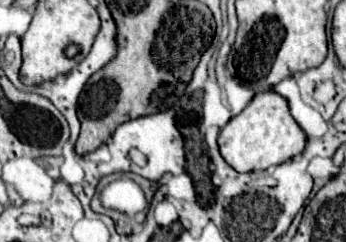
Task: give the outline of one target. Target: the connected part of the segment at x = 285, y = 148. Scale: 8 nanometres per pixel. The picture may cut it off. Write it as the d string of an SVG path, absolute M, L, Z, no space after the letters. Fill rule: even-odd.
M264 91L254 95L250 105L236 117L232 117L218 135L218 147L228 165L236 171L256 171L268 169L270 165L280 165L294 155L300 155L306 145L306 135L296 125L288 109L288 101L274 91Z

